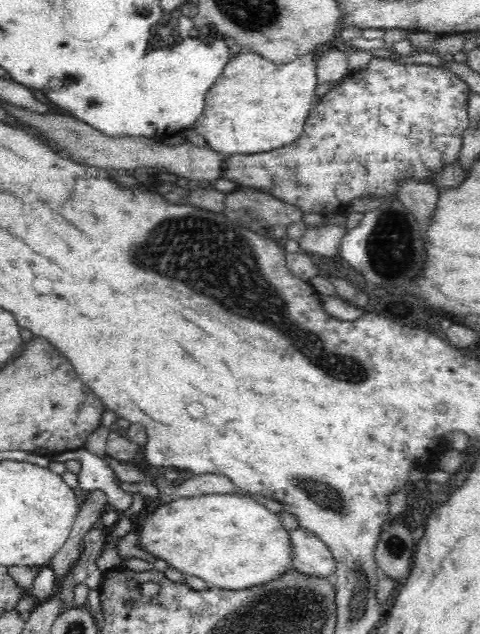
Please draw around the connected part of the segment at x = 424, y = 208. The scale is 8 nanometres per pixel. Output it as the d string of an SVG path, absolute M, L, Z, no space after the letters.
M410 179L398 187L395 196L422 223L422 229L426 229L432 223L432 217L436 213L436 203L440 197L434 185Z

